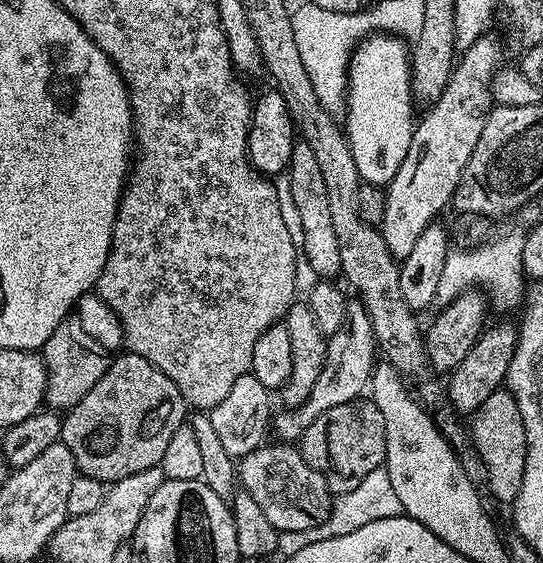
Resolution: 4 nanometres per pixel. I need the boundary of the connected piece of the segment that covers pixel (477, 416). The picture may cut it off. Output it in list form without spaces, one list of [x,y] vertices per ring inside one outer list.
[[[500,390],[489,394],[481,406],[469,416],[471,441],[485,466],[485,488],[488,488],[501,503],[514,505],[525,478],[525,454],[527,453],[527,435],[525,422],[521,422],[521,410],[510,390]]]

